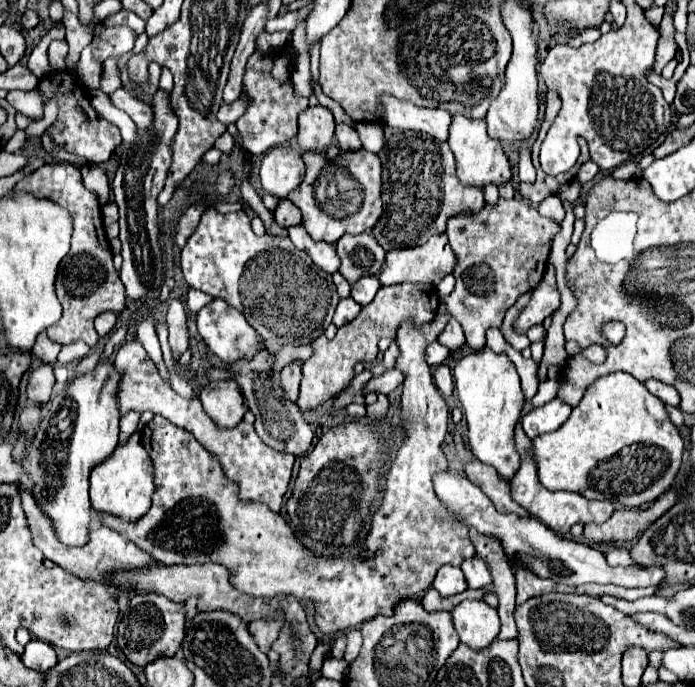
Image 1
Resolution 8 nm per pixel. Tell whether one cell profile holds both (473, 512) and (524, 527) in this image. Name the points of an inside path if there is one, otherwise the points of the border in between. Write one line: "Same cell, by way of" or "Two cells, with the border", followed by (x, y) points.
Same cell, by way of (479, 521)

